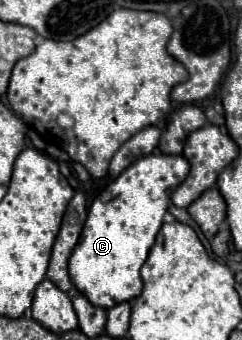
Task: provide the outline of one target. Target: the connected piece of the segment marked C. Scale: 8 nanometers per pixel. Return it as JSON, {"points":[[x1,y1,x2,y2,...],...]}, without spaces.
{"points":[[149,154,133,162,107,186,111,194,109,200,97,198,91,204,81,238,69,258,69,276,75,288,87,296,93,306,109,310,141,294,143,282,139,270,155,244,173,188,177,188,187,174,189,162,183,156]]}

